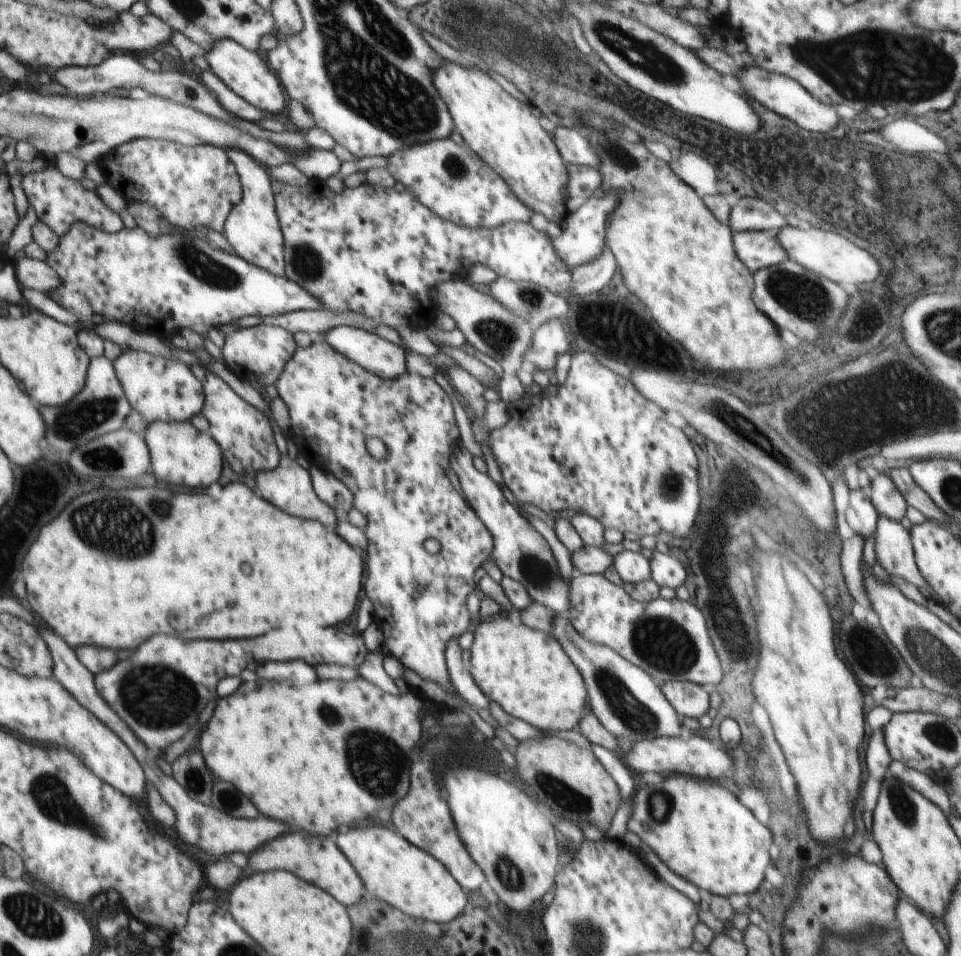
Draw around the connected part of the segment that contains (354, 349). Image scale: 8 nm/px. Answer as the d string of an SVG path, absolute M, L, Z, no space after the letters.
M342 325L324 338L356 364L383 379L397 379L407 372L406 350L364 329Z

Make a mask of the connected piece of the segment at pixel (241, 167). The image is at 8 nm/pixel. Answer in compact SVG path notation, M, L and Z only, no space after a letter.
M226 147L224 152L235 166L243 188L242 200L227 216L224 236L228 238L233 252L240 258L258 268L284 277L284 239L275 209L273 186L271 185L269 174L266 172L266 167L245 150L236 147Z

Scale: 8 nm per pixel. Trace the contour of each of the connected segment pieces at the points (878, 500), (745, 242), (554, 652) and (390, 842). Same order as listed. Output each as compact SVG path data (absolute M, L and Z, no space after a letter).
M878 473L878 477L871 482L868 489L868 497L879 514L879 518L885 517L889 521L899 523L904 518L906 502L886 474Z
M742 231L733 234L733 245L736 256L744 263L744 266L754 274L756 271L778 264L784 259L788 259L786 251L777 241L777 234L772 237L769 233L760 231Z
M500 614L476 621L473 633L468 669L489 700L543 731L578 729L588 703L587 686L558 639Z
M383 824L351 827L346 834L338 833L335 843L362 879L367 895L410 917L447 923L460 917L468 904L463 888L437 858Z

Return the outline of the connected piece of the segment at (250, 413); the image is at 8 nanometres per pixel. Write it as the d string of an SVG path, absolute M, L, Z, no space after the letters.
M192 364L191 371L203 384L205 403L202 414L209 422L209 435L218 443L226 462L236 474L273 471L280 462L281 454L270 421L255 406L236 394L226 382L204 365Z

